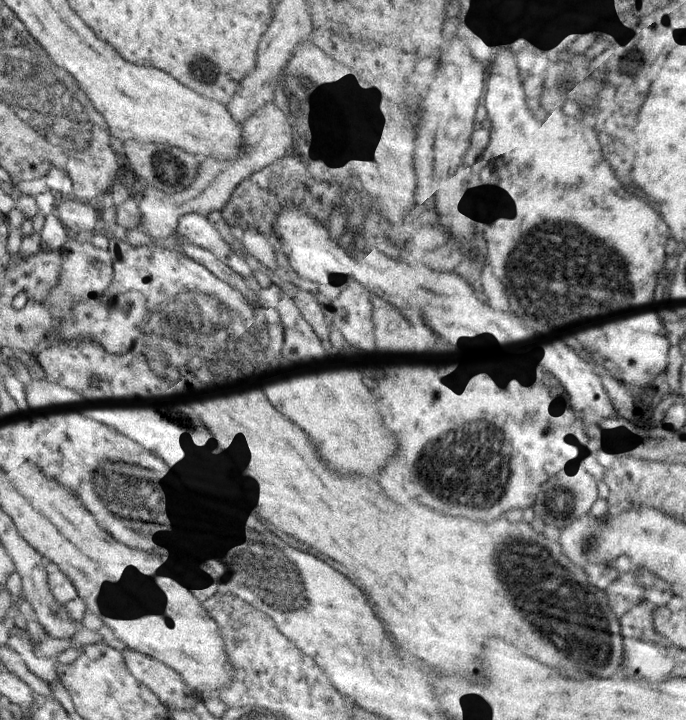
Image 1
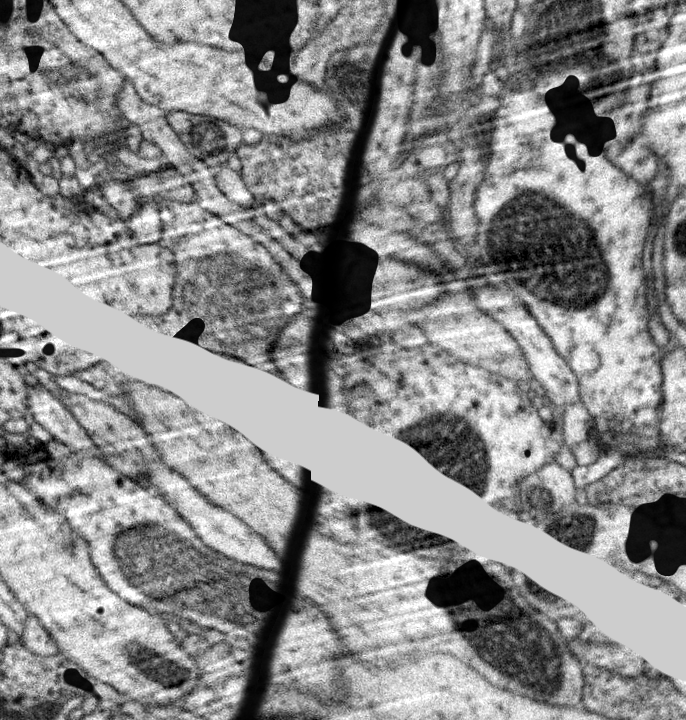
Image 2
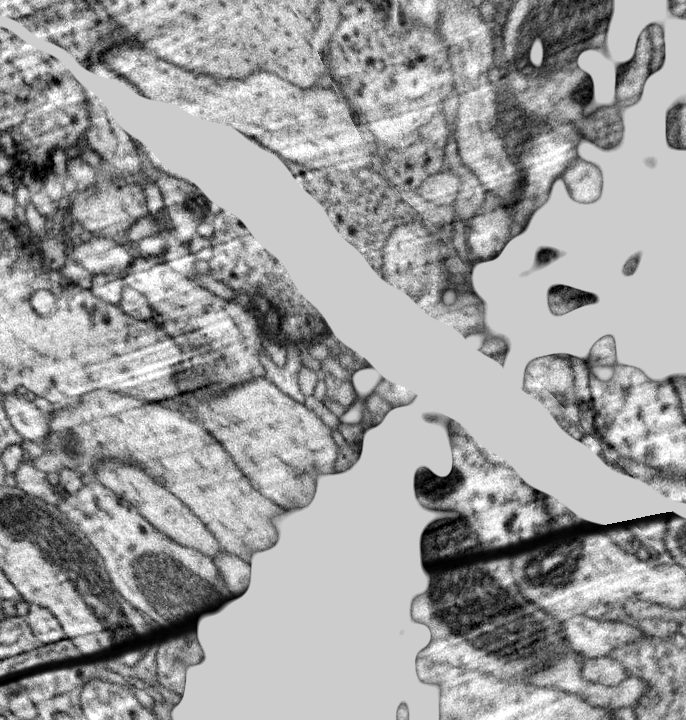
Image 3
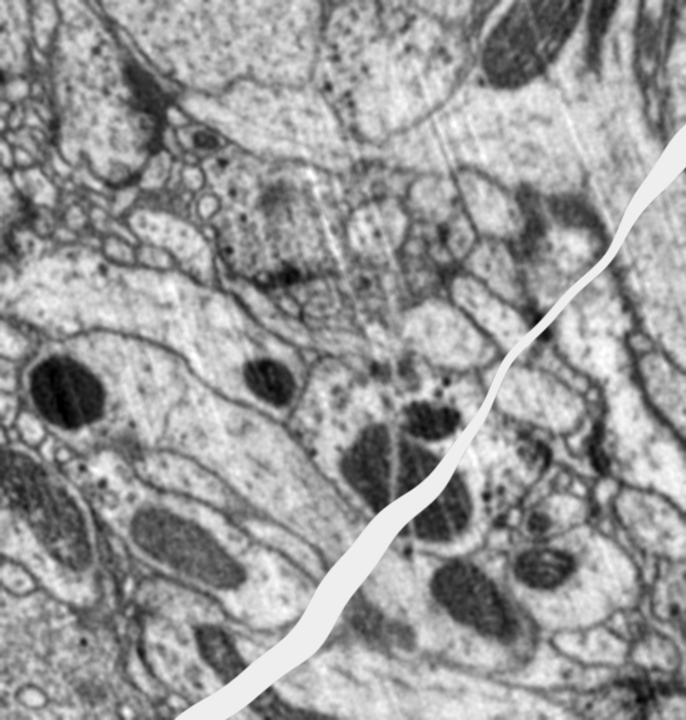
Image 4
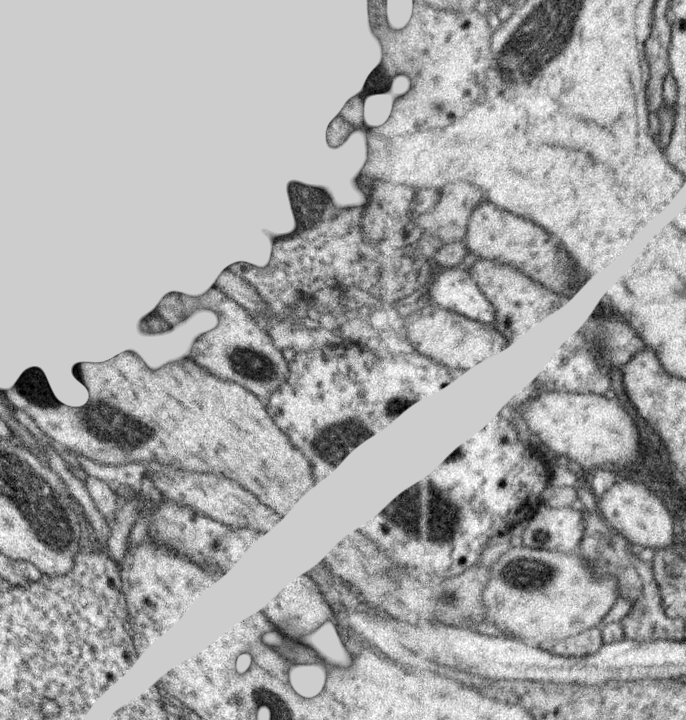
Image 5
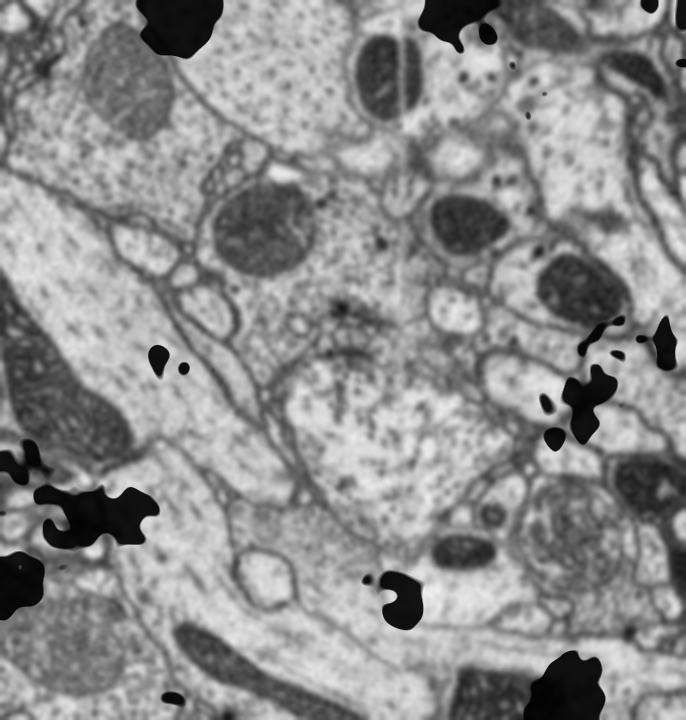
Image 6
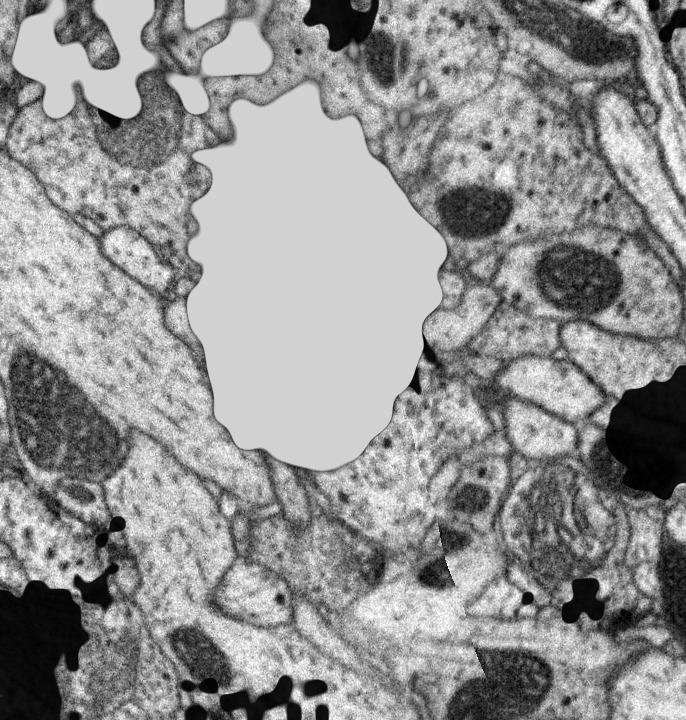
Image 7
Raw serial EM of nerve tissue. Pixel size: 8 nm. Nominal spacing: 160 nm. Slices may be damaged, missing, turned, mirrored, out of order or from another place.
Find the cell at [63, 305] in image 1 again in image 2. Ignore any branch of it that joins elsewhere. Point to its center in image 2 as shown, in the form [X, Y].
[145, 227]

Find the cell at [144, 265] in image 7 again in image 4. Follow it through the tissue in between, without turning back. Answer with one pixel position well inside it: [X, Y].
[190, 254]

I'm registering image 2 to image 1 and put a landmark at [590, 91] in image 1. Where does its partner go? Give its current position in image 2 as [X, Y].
[577, 55]

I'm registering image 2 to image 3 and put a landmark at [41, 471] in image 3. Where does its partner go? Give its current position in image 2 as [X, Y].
[44, 448]

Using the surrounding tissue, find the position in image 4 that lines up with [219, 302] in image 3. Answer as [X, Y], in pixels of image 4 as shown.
[207, 234]

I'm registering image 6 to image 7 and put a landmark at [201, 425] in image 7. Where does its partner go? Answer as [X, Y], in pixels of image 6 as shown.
[197, 410]

